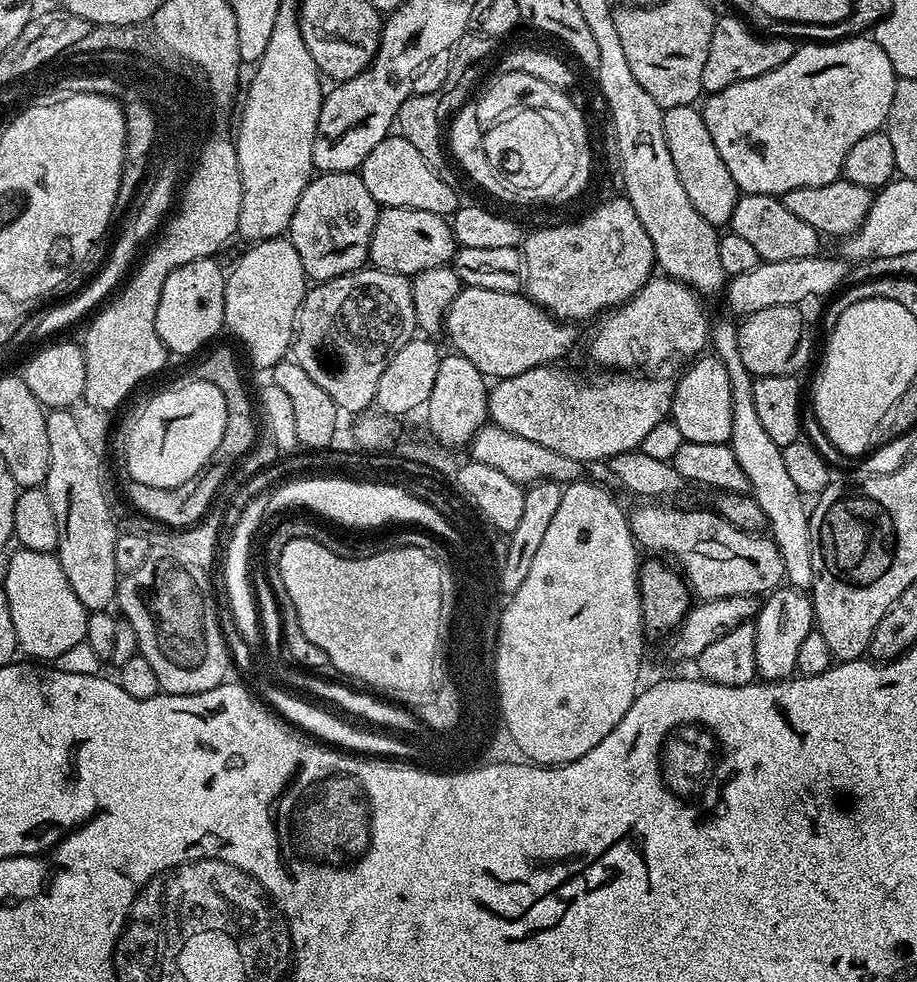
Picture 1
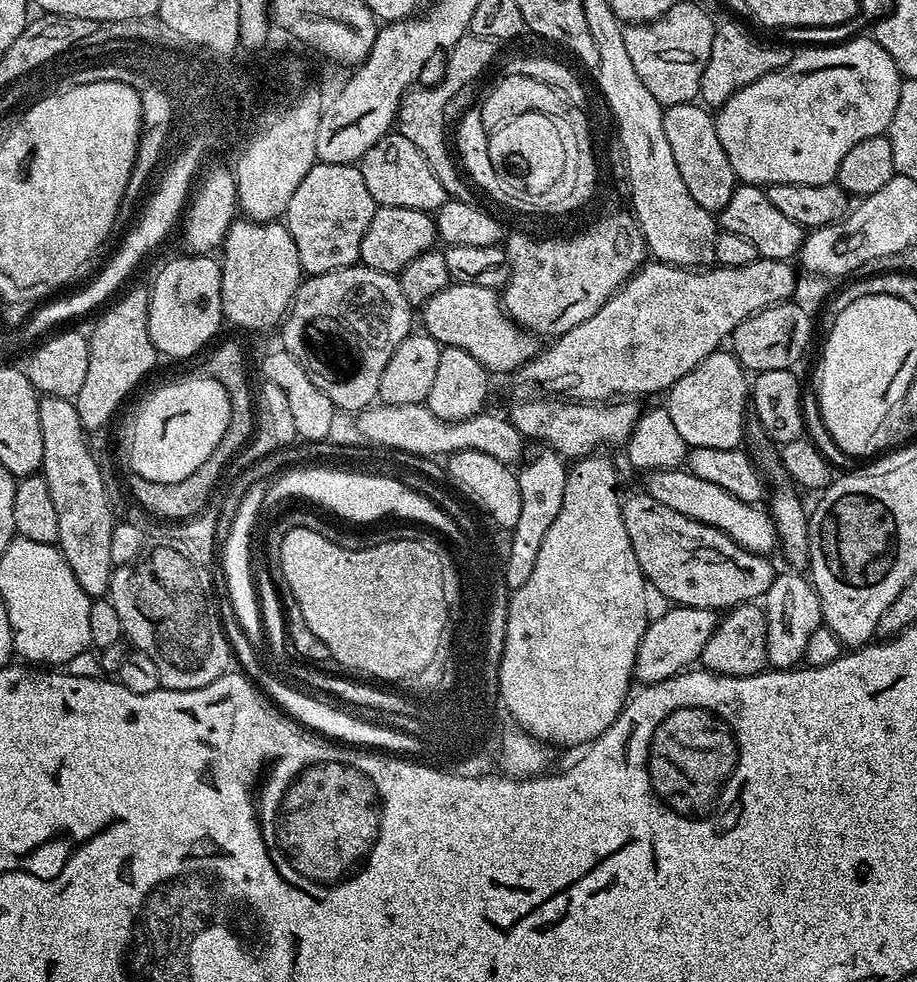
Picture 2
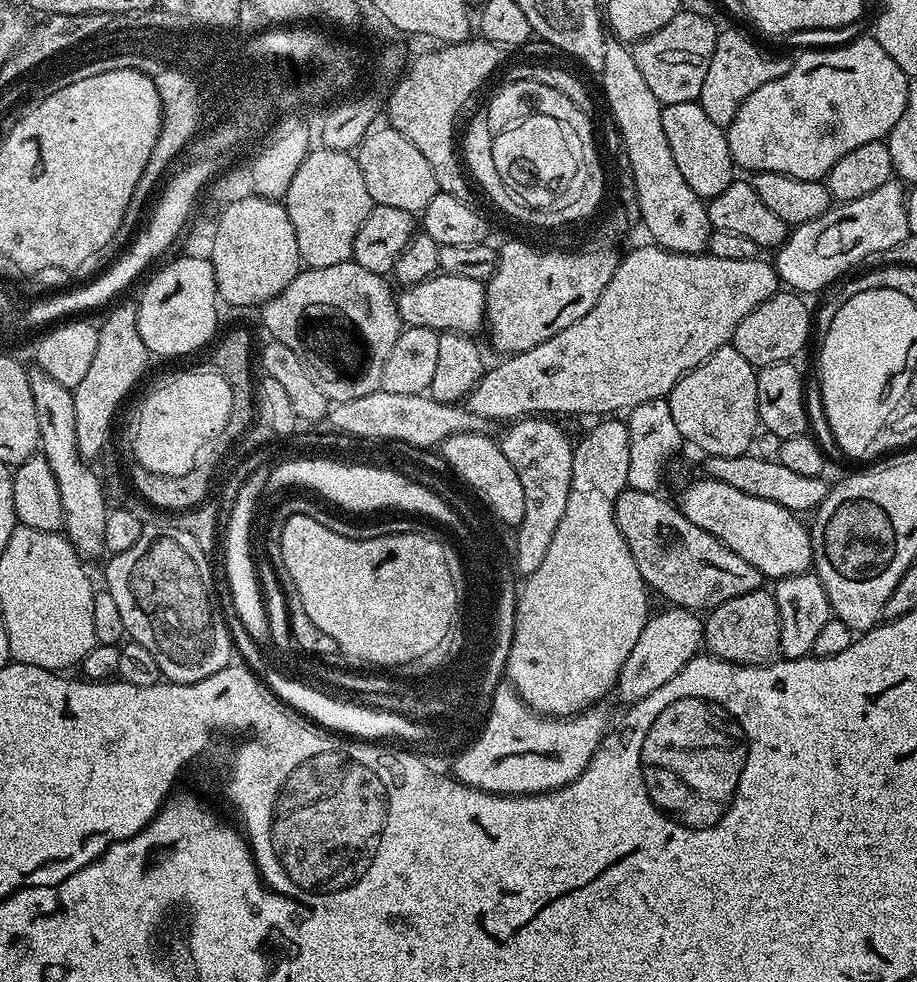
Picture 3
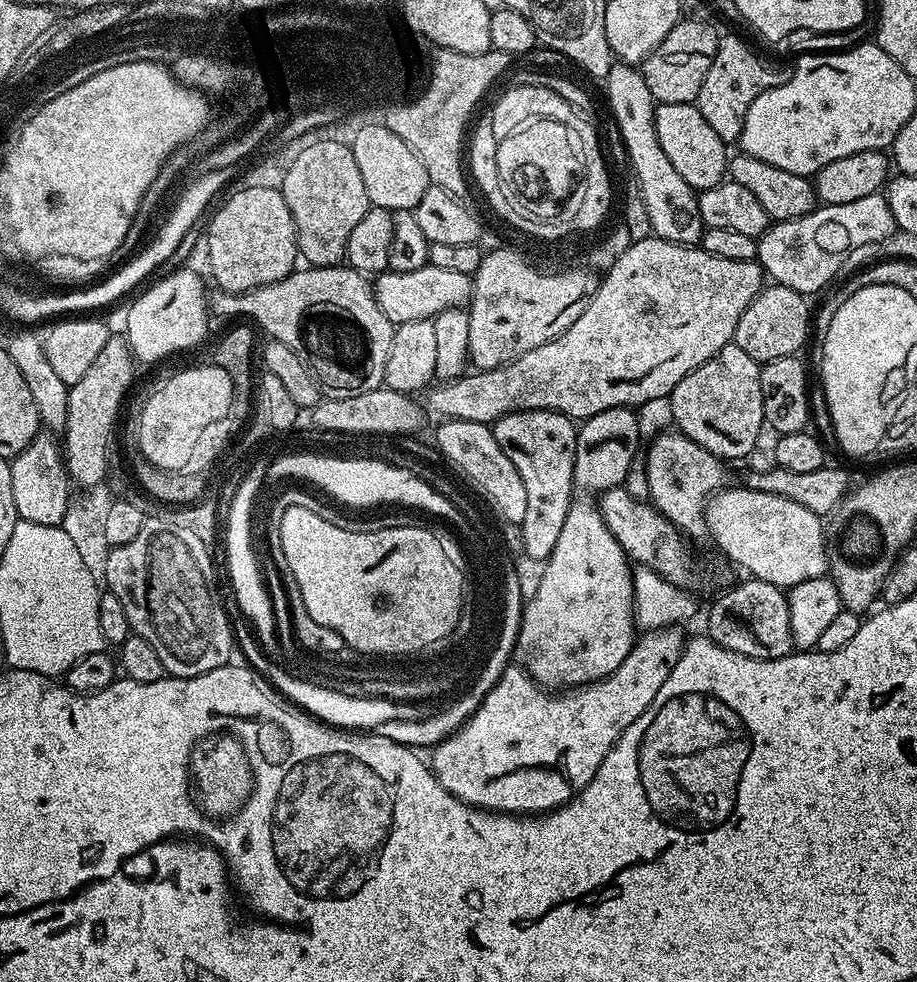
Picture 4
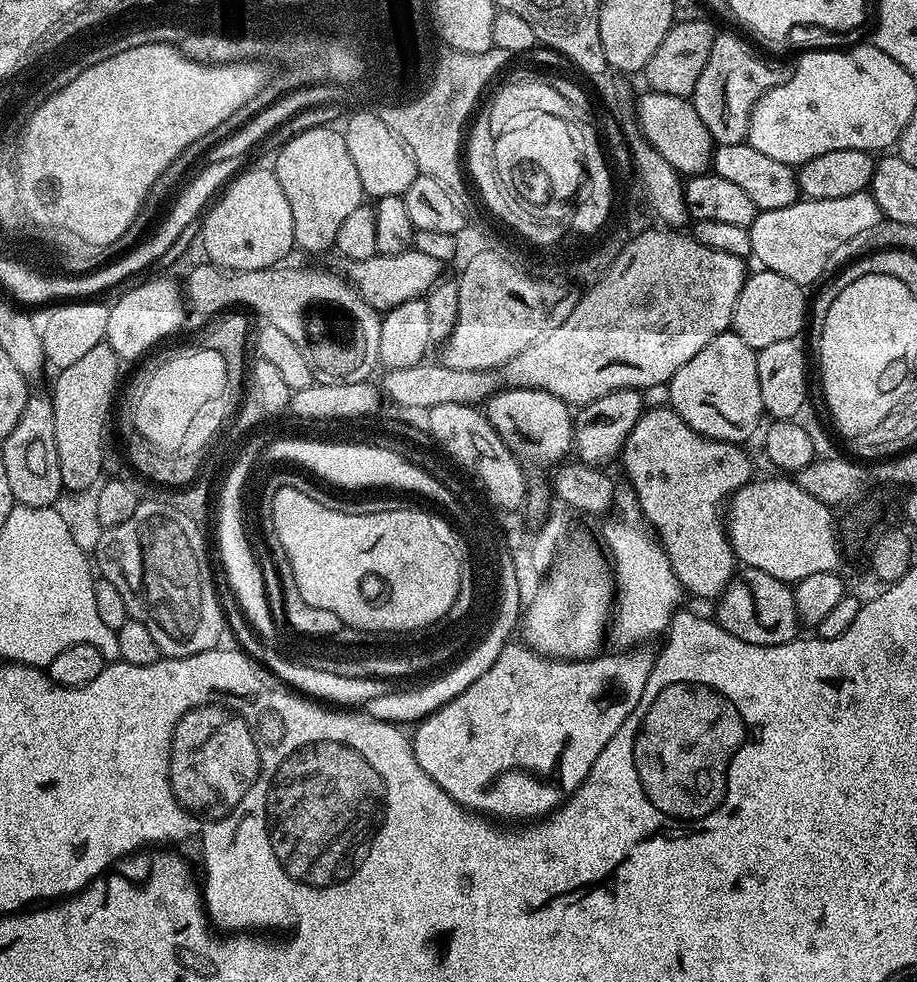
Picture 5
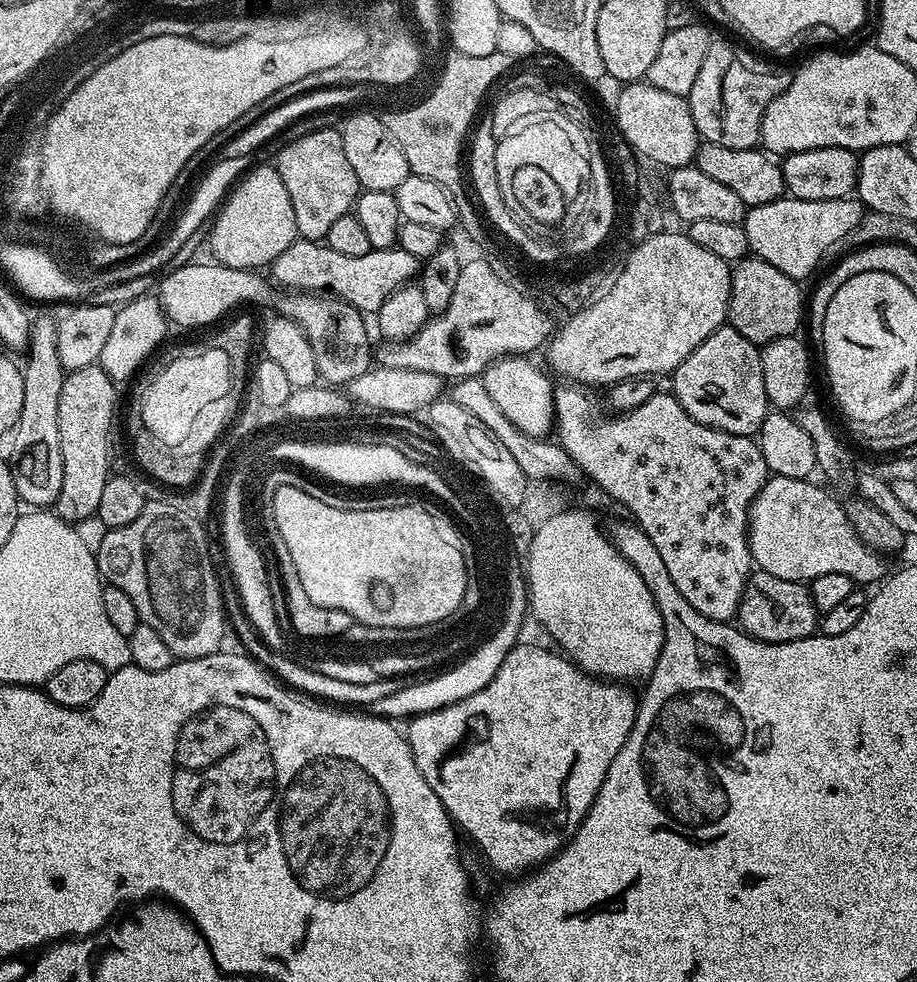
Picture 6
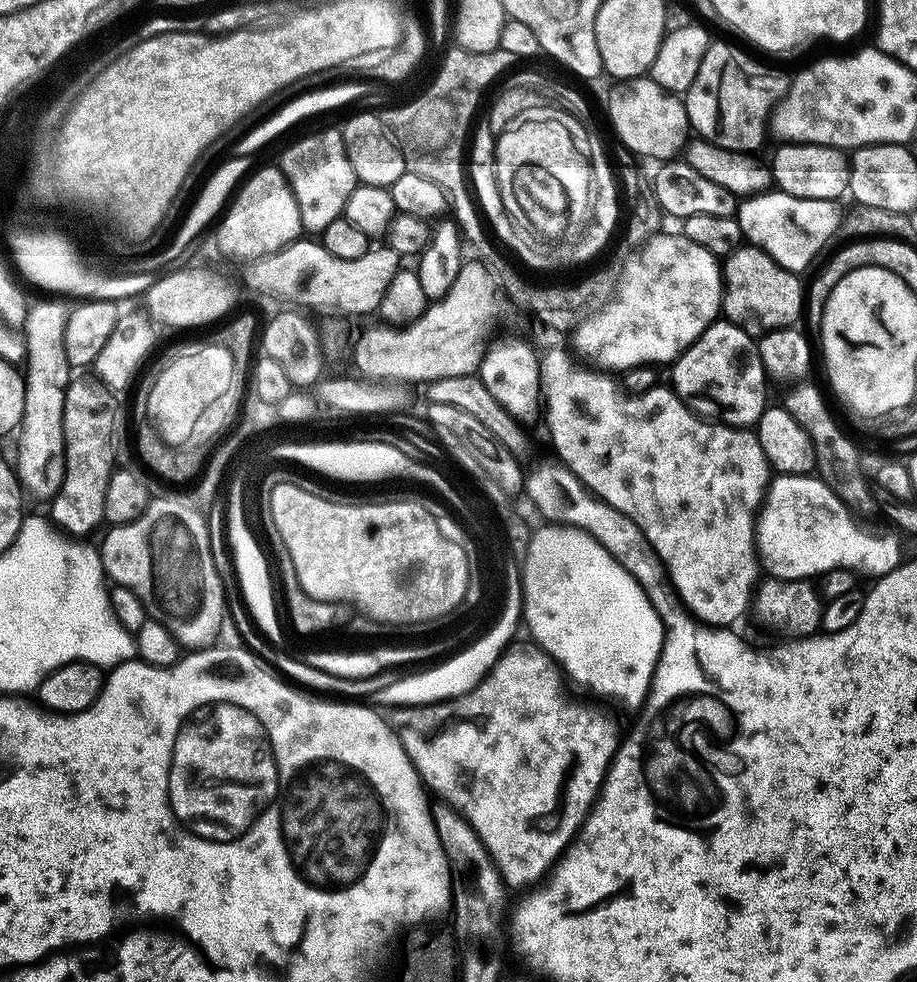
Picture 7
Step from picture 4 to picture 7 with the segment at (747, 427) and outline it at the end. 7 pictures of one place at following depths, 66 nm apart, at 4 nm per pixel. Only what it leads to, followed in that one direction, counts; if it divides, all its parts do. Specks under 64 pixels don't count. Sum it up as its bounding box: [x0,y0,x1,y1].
[671,319,766,426]

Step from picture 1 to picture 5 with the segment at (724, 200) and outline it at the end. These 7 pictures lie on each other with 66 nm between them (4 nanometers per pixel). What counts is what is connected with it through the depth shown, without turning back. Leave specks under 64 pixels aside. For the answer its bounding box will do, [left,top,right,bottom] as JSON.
[643,98,716,177]

